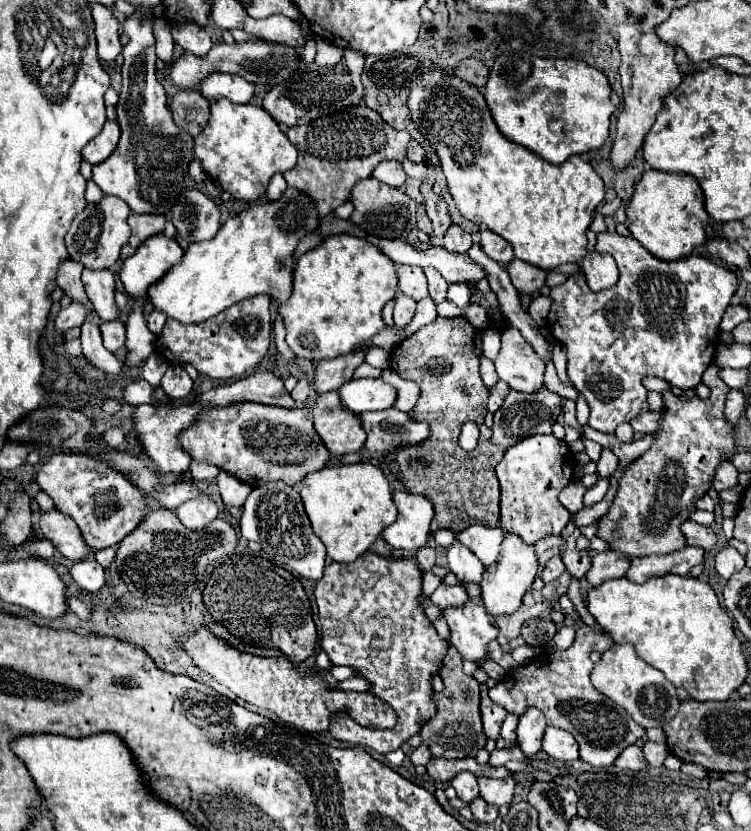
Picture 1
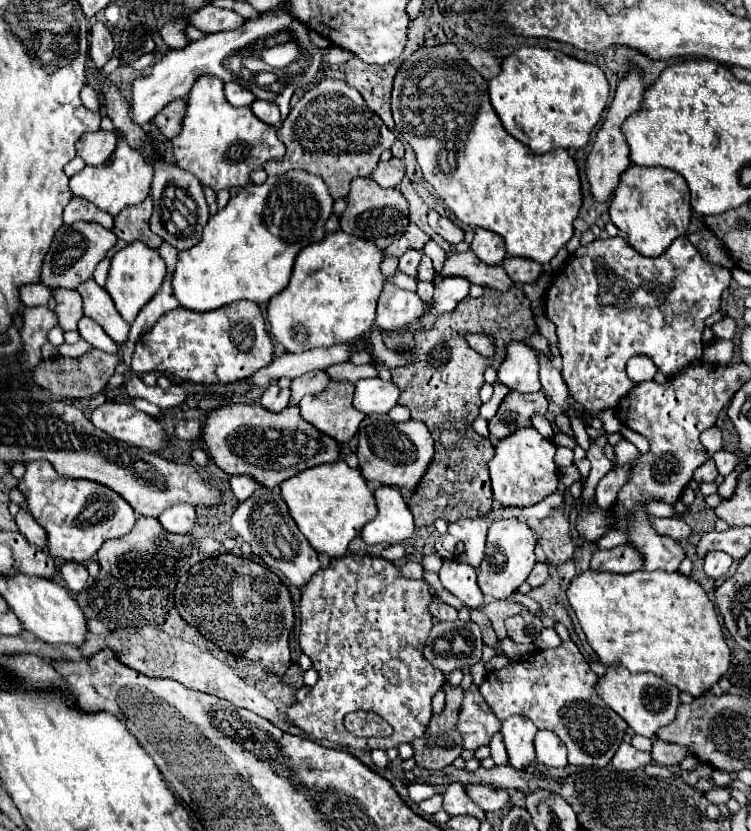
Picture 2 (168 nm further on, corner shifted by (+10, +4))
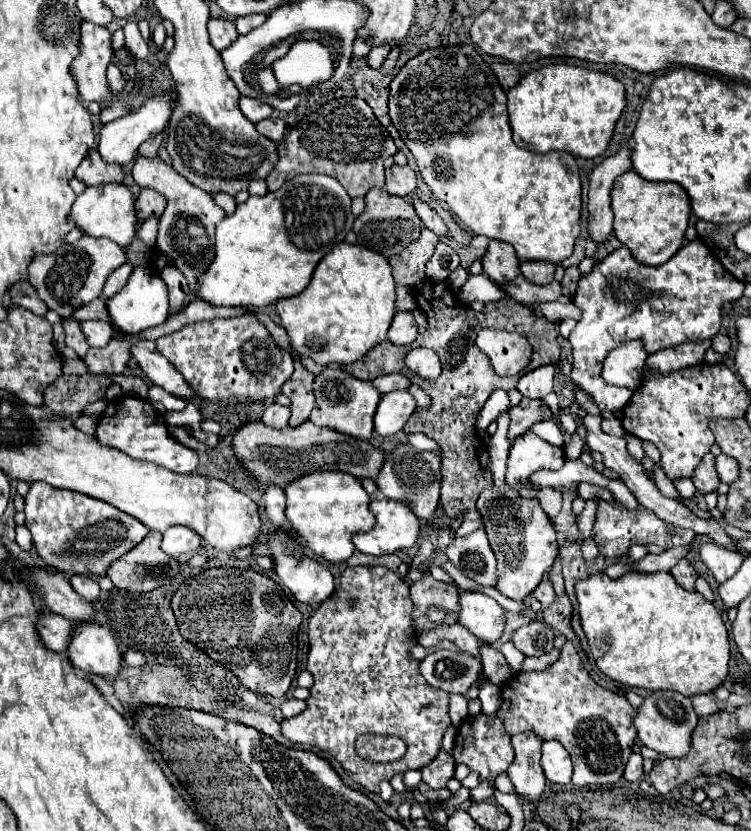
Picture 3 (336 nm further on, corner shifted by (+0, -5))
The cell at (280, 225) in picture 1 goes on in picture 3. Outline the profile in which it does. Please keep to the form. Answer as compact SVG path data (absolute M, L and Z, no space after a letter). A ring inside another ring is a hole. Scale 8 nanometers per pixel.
M304 173L290 179L286 183L286 211L284 187L264 197L248 197L246 203L238 205L232 215L218 223L216 257L204 275L200 275L194 293L212 307L255 308L298 295L310 283L318 261L334 245L344 241L352 223L350 197L346 189L328 175Z

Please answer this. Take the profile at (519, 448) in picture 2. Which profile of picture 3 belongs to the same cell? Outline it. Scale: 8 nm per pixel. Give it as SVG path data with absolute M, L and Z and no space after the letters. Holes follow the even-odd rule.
M524 433L520 439L516 439L510 447L508 455L508 471L506 471L506 483L514 489L524 489L524 493L534 495L538 487L532 487L528 483L530 475L548 469L556 471L564 465L566 457L560 447L554 447L540 439L534 433Z

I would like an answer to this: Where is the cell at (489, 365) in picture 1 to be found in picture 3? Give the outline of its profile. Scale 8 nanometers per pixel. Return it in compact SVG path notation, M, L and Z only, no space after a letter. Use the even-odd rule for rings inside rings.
M504 413L498 419L498 431L488 443L488 453L492 457L492 469L494 469L494 489L480 493L478 511L484 519L488 539L492 543L492 551L498 559L496 589L508 599L522 601L538 587L542 575L552 567L558 551L558 541L556 541L556 531L550 519L546 517L546 513L542 511L538 499L524 497L520 491L504 483L506 457L510 451L510 441L506 439L506 431L508 431L508 413Z

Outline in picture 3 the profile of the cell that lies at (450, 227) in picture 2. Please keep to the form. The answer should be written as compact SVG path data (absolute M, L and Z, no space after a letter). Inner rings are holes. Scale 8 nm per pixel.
M416 199L414 201L414 207L416 207L416 211L418 211L418 215L422 217L422 221L426 223L426 227L430 229L430 231L434 231L438 237L444 237L446 233L448 233L448 229L446 229L446 223L442 221L442 217L428 205L428 203L424 203L424 201L420 201L420 199Z

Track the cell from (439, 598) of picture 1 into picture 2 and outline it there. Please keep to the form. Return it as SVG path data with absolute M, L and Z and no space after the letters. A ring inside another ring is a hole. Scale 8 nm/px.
M432 602L430 612L432 612L432 616L434 616L438 622L454 622L456 616L458 616L456 608L452 608L452 606L444 604L444 602Z

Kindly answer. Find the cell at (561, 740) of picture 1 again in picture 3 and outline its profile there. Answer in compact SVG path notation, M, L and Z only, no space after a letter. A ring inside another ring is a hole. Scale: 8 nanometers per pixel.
M556 741L542 743L542 769L546 779L558 785L572 783L572 759Z

